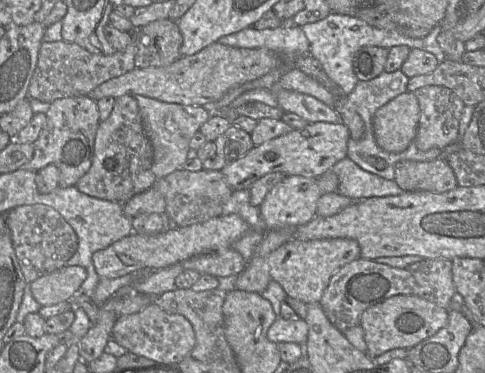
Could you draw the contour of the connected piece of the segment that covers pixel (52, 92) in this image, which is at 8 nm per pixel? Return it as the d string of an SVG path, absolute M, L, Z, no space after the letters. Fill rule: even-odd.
M136 29L132 31L133 40L128 46L112 55L91 53L75 43L64 40L43 41L39 49L36 68L28 87L28 97L52 103L61 98L87 96L104 82L133 70L136 68L135 55L137 53L134 32Z

